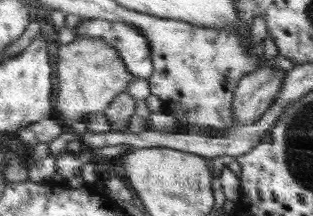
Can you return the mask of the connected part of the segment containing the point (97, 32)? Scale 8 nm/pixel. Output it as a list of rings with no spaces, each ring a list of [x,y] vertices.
[[[88,19],[79,23],[76,30],[76,38],[103,38],[113,44],[135,77],[149,79],[155,73],[150,41],[133,24],[117,20]]]

